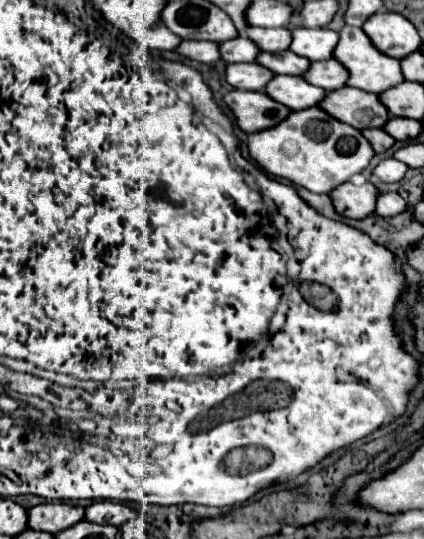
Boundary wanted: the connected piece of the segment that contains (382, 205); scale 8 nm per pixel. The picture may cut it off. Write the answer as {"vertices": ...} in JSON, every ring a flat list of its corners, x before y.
{"vertices":[[382,193,376,199,374,213,380,215,380,217,392,217,392,215,398,215,400,211,404,211,404,209,406,209,406,203,398,193]]}

